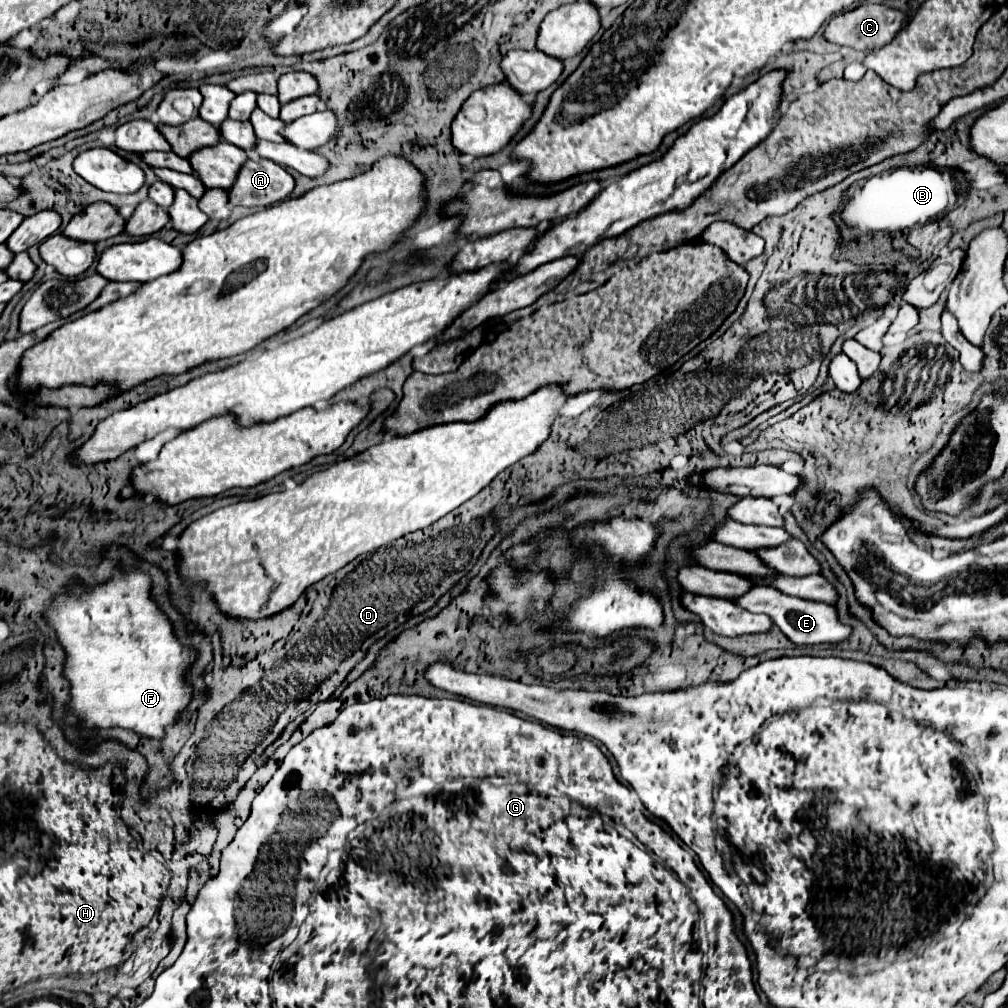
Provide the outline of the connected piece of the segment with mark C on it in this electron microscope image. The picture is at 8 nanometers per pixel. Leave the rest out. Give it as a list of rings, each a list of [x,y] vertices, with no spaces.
[[[864,4],[864,6],[858,6],[856,10],[850,10],[832,18],[826,26],[826,40],[856,48],[856,50],[876,50],[886,46],[896,36],[896,32],[902,28],[904,18],[906,14],[892,10],[884,4]]]

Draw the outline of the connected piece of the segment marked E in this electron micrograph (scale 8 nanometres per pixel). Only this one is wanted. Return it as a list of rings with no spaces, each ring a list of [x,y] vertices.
[[[756,586],[734,602],[738,606],[746,608],[748,612],[768,614],[774,620],[774,624],[794,644],[840,644],[840,642],[848,640],[854,632],[854,628],[850,624],[844,624],[840,620],[836,606],[830,606],[830,604],[824,604],[824,602],[812,602],[812,600],[804,600],[804,598],[796,598],[796,596],[788,596],[788,594],[778,592],[776,588]]]

